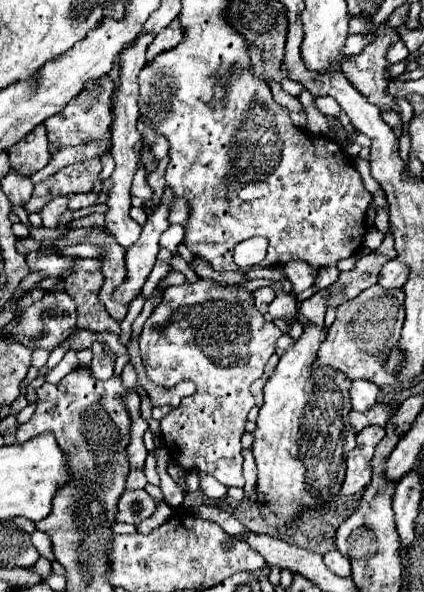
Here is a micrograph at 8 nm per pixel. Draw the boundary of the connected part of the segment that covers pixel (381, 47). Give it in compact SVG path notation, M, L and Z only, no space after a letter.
M379 26L377 28L379 38L363 48L357 56L343 58L343 74L345 78L367 98L367 102L379 106L379 110L393 110L397 104L397 98L391 98L387 94L389 84L389 62L387 62L387 50L391 44L399 42L399 36L393 28Z

